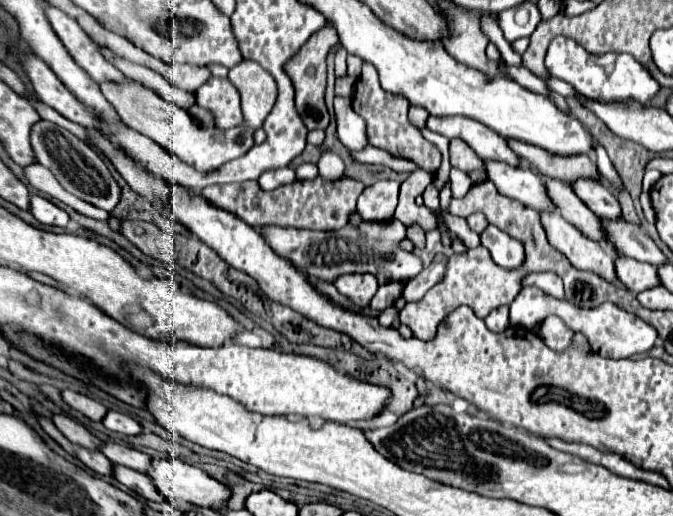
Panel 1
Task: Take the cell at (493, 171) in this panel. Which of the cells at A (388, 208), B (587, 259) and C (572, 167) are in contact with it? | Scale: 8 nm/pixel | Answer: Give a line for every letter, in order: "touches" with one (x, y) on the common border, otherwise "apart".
A: apart
B: touches (547, 210)
C: touches (533, 169)

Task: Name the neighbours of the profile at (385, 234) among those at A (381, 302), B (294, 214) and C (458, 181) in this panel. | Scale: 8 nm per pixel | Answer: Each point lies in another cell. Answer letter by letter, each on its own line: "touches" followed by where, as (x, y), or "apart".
A: touches (391, 281)
B: touches (302, 228)
C: apart

